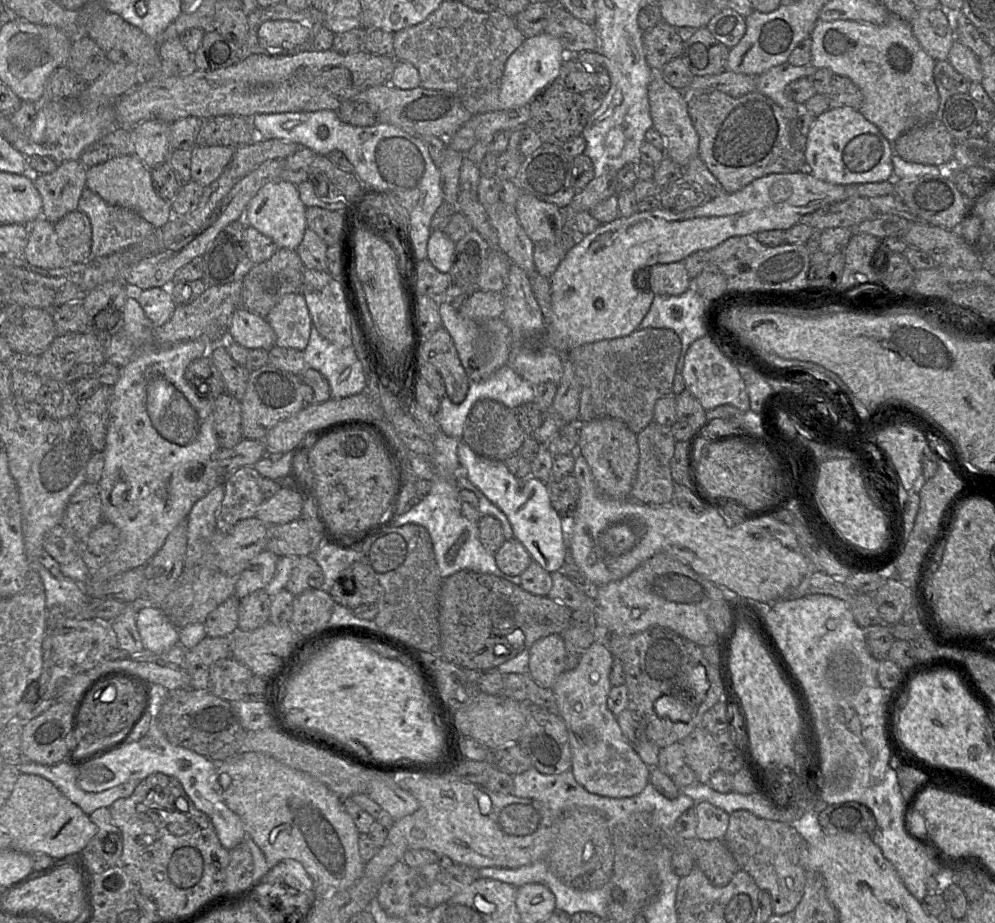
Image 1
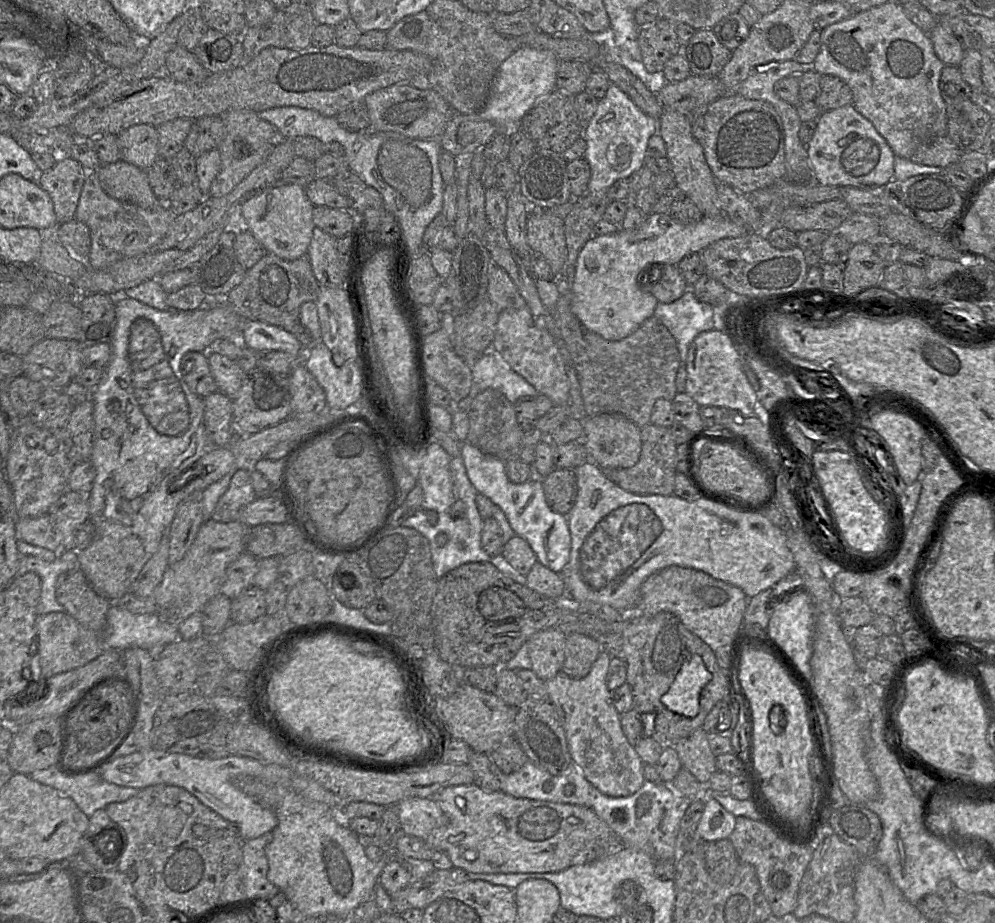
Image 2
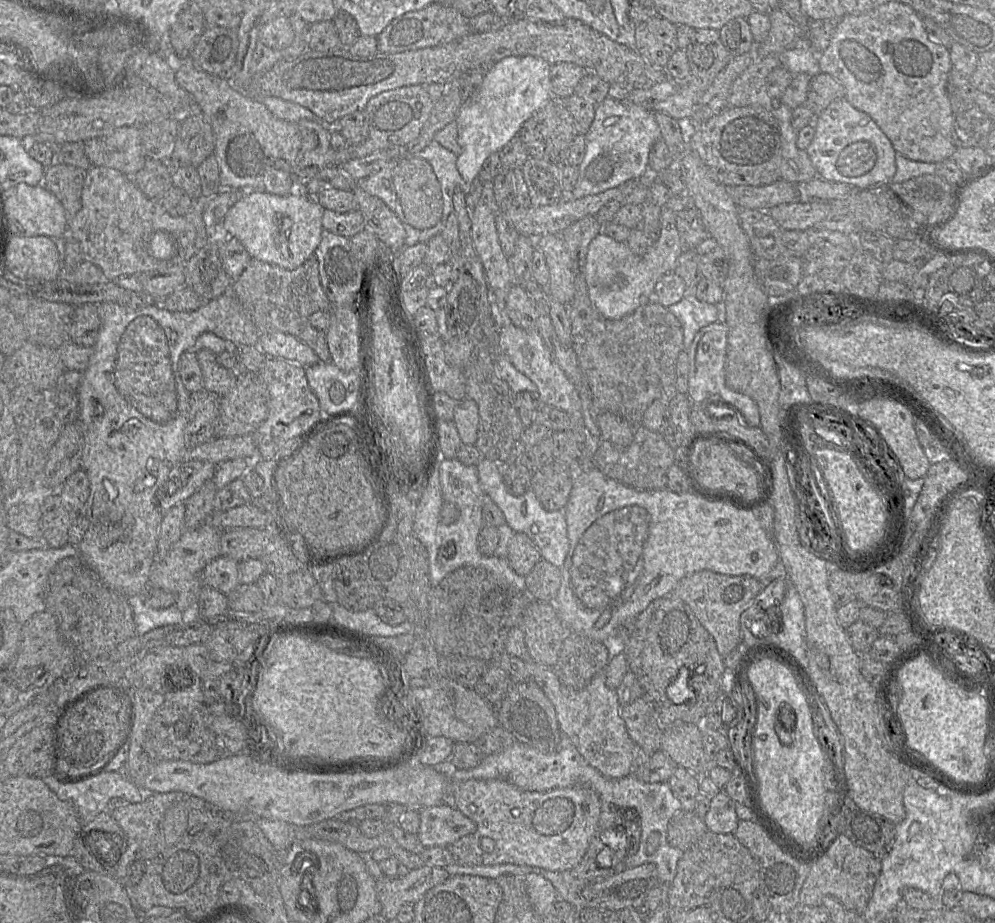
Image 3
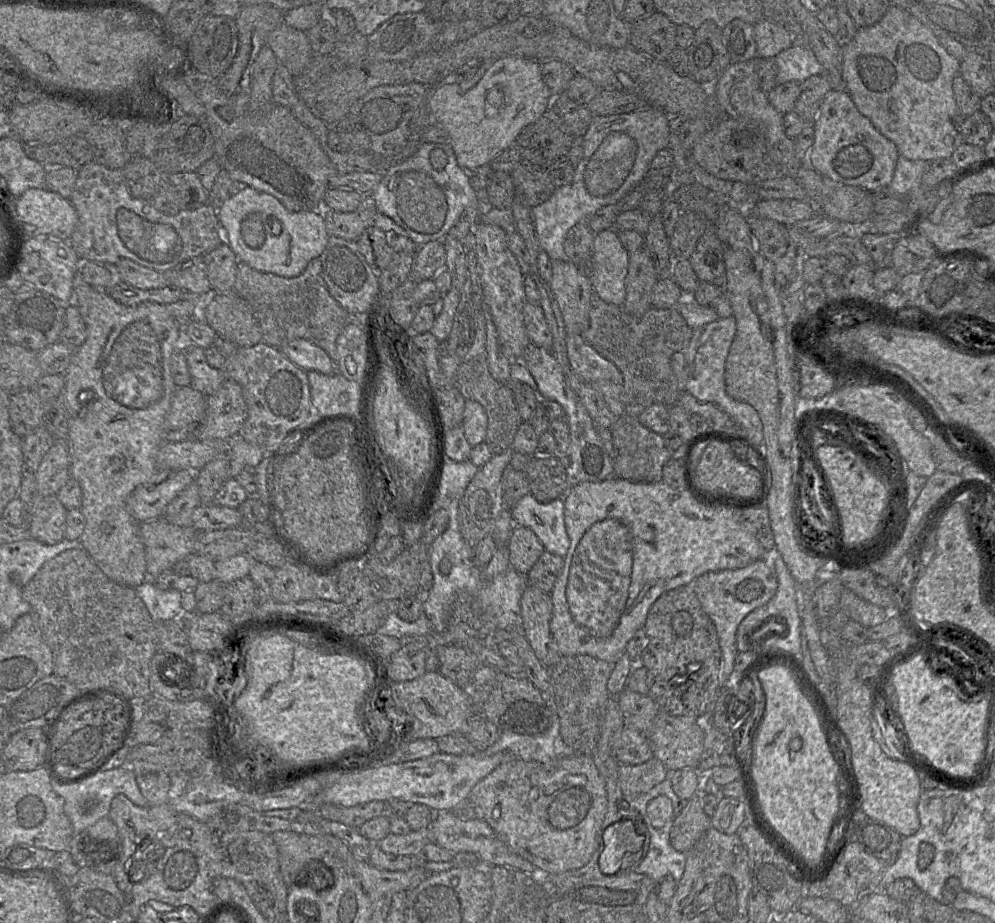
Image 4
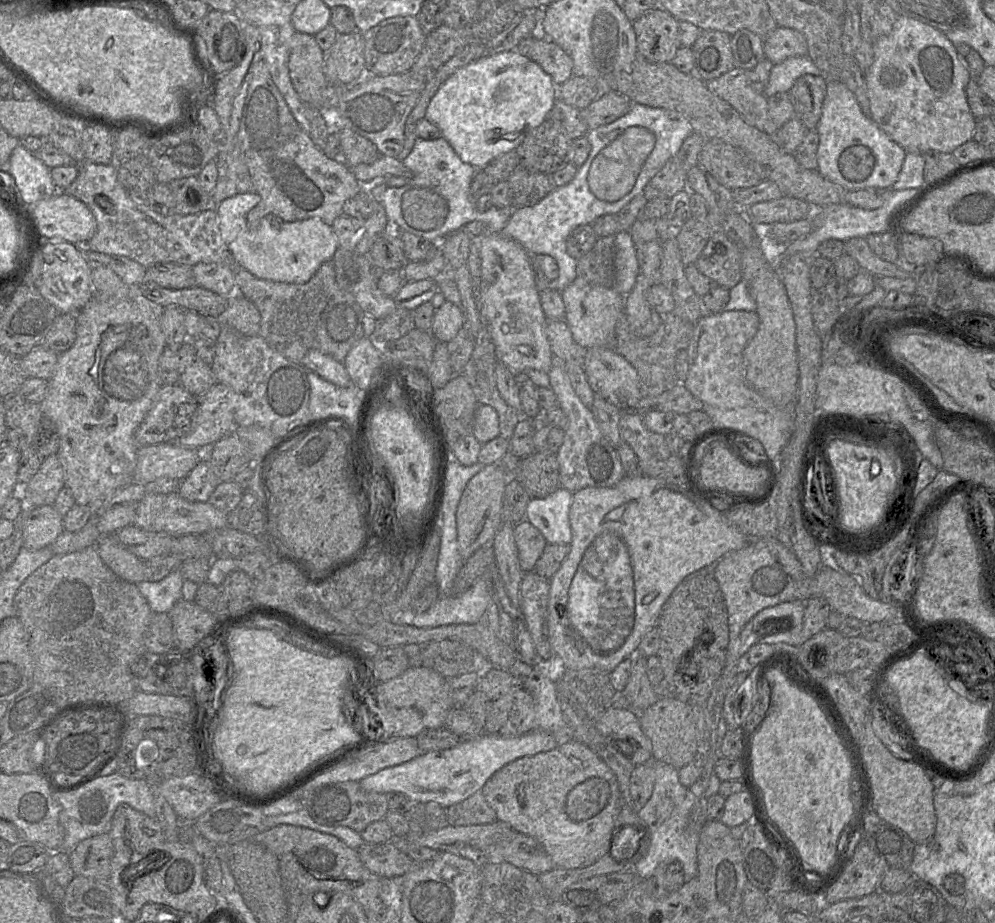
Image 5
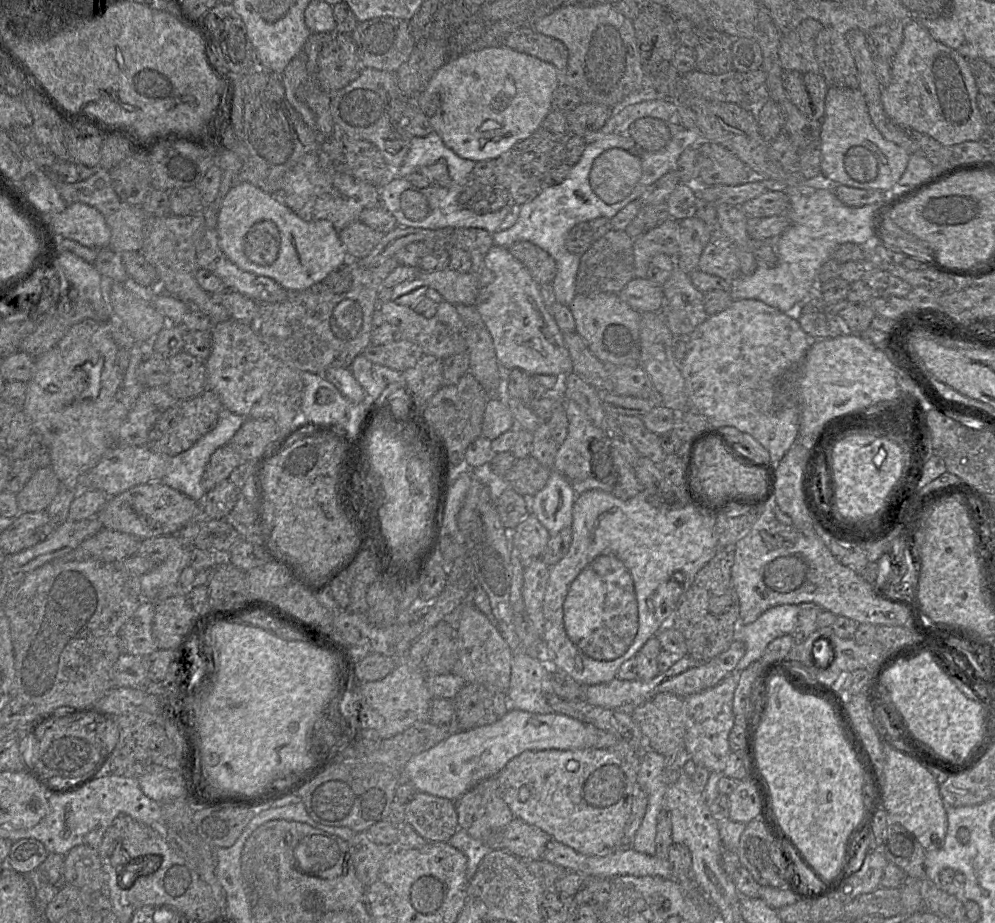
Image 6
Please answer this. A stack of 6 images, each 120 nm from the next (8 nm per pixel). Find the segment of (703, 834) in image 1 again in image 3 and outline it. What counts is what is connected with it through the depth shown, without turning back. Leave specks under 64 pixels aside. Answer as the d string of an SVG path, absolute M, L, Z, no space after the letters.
M720 790L711 799L709 811L703 818L708 830L715 833L734 834L738 825L735 806L736 802Z

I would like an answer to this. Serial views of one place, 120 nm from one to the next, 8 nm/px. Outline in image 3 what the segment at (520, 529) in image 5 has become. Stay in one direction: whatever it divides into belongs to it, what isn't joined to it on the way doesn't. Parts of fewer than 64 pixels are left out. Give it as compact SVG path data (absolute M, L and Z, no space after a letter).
M515 532L509 542L506 558L518 575L526 576L541 559L541 554L526 534Z

